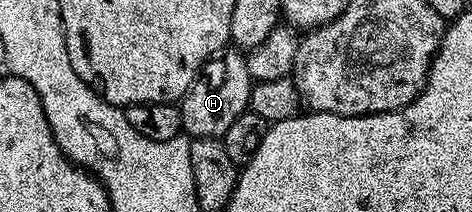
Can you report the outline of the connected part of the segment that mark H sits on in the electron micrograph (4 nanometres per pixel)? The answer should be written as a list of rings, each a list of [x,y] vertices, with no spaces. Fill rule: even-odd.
[[[224,51],[211,57],[203,64],[195,82],[187,89],[187,93],[178,102],[182,132],[188,138],[217,137],[222,139],[225,131],[242,113],[248,112],[251,104],[251,86],[246,56],[242,52]]]

